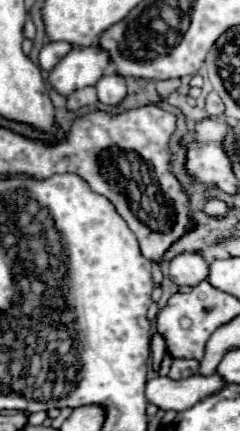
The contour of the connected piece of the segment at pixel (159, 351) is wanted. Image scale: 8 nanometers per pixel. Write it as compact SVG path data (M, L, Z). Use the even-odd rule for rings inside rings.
M159 332L153 334L151 338L151 350L153 350L153 362L155 362L155 370L159 370L159 362L165 354L165 344L163 344L163 336L159 336Z

